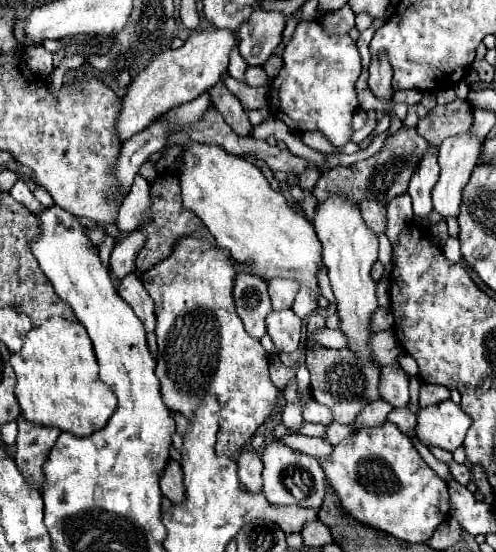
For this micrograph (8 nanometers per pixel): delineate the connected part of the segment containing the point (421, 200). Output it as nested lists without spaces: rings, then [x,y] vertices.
[[[429,147],[421,157],[417,171],[409,183],[409,195],[412,199],[412,208],[415,217],[427,217],[433,211],[431,205],[431,189],[439,179],[439,165],[437,165],[437,147]]]

